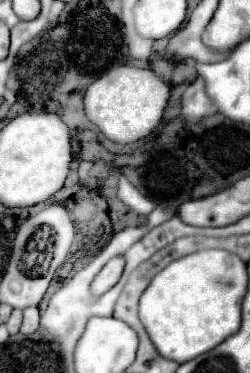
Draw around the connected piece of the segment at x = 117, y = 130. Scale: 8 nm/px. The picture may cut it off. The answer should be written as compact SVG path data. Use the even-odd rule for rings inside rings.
M121 64L103 72L85 92L87 118L113 142L137 142L149 136L161 122L167 108L171 88L151 68Z

